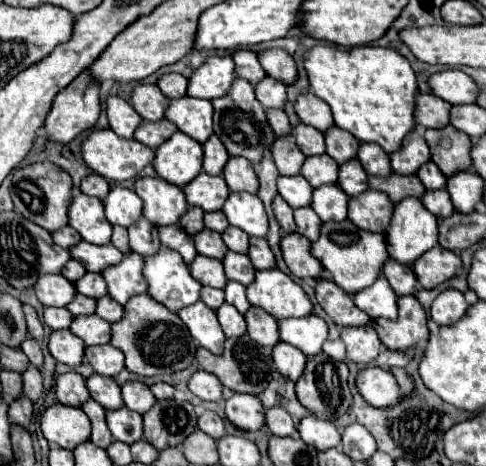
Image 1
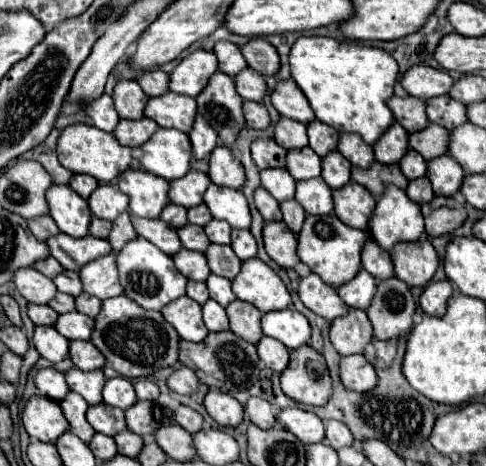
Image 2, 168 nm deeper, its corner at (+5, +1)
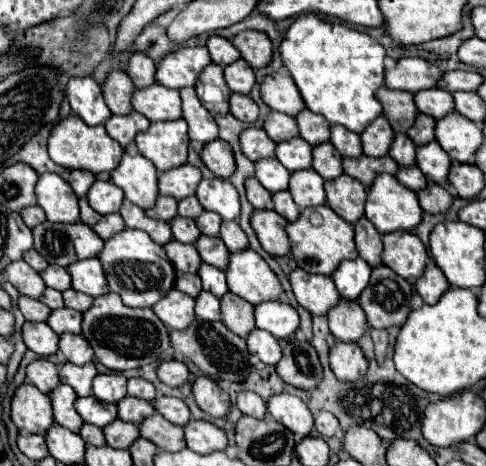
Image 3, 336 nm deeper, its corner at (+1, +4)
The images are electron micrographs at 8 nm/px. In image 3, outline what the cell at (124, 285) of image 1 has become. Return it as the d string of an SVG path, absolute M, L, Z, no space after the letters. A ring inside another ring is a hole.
M88 258L88 260L78 260L74 264L70 264L68 274L72 278L72 288L76 292L84 292L92 298L108 294L108 286L106 286L106 278L102 272L102 264L98 258Z

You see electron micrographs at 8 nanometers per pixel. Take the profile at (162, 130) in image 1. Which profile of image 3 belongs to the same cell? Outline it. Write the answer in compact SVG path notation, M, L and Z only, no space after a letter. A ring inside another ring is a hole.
M134 110L126 116L110 116L110 120L106 120L106 124L104 124L106 132L116 142L120 142L122 148L126 148L134 140L134 136L138 132L144 132L148 126L150 126L150 120Z

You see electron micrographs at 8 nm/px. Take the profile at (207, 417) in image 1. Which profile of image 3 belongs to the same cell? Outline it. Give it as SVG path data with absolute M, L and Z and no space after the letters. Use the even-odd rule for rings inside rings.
M162 396L162 398L156 398L154 400L154 408L158 414L162 414L168 422L172 424L186 424L190 420L190 410L188 406L178 400L178 398L172 398L172 396Z

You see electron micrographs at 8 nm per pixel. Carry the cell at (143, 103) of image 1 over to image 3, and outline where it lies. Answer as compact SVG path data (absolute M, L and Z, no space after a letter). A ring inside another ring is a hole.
M112 70L102 84L104 100L112 114L128 114L132 110L130 98L132 98L134 90L136 90L136 86L132 84L130 76L122 70Z

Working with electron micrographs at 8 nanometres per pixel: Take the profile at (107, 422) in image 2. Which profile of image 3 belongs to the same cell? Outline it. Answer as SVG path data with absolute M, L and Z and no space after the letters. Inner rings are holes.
M94 396L78 398L74 402L74 408L76 408L76 412L82 416L82 420L86 424L94 424L98 428L104 428L106 424L116 420L116 404L100 402Z

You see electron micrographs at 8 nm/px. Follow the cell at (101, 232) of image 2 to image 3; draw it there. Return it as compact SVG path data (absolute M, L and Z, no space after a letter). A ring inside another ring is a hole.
M80 198L78 204L80 204L80 220L82 220L84 224L88 224L88 226L94 226L94 224L98 222L100 214L90 208L90 204L86 202L86 198Z

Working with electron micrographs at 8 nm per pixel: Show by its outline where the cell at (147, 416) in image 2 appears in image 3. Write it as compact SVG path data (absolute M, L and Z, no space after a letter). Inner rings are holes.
M124 396L116 406L118 406L118 418L132 424L138 424L138 420L144 420L156 412L152 402L138 400L134 396Z

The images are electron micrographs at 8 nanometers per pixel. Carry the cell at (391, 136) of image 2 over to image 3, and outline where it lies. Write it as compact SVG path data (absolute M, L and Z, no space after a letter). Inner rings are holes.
M378 116L376 120L372 120L366 130L360 134L360 142L362 142L362 150L366 156L386 156L390 142L394 140L394 132L390 122L384 116Z

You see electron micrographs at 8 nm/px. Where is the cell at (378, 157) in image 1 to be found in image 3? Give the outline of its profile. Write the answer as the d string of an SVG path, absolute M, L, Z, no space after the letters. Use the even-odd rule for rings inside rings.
M334 124L330 128L330 142L334 144L334 148L348 158L356 158L362 156L362 146L360 146L360 136L346 130L346 128L338 128L338 124Z

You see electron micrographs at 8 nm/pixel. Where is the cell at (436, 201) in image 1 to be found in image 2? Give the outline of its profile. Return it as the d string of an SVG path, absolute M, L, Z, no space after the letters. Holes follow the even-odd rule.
M422 177L422 179L414 179L410 181L408 189L406 189L408 197L414 201L414 203L430 203L430 199L434 199L434 191L430 187L430 179L428 177Z

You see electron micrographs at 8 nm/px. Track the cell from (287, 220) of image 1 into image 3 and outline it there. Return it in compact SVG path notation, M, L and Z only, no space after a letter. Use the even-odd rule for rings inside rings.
M246 178L246 198L254 208L262 208L262 210L274 208L272 194L266 188L262 188L256 178Z

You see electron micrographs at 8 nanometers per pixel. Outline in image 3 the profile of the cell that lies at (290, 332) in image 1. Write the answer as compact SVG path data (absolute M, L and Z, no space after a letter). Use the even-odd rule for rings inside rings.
M268 300L264 304L256 304L254 318L256 328L270 332L278 340L290 338L300 324L298 312L288 302L282 300Z

